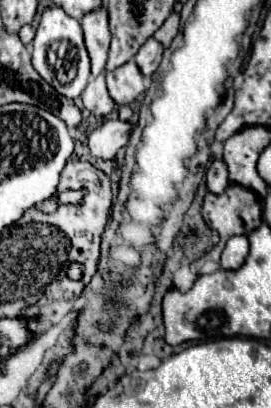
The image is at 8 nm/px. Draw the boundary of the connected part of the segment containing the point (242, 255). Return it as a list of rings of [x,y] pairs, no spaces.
[[[233,236],[223,254],[221,254],[221,270],[237,270],[245,264],[249,256],[249,242],[247,242],[247,236]]]

